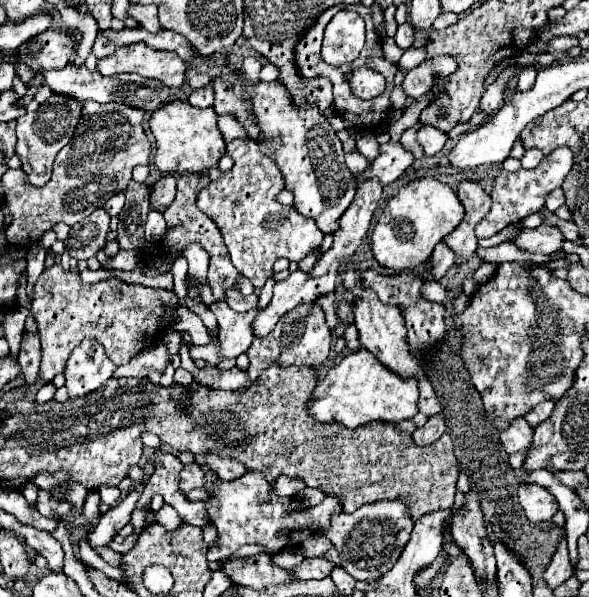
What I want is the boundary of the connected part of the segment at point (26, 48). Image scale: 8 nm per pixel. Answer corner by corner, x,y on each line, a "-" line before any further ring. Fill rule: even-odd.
48,29
36,35
34,39
22,43
18,47
18,55
20,55
20,61
36,73
34,79
26,87
26,95
22,95
16,101
16,105
28,105
42,85
40,71
62,69
70,63
74,55
74,35
68,31
60,31
60,29

